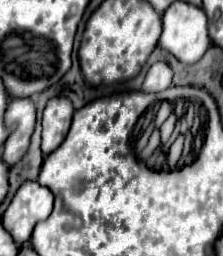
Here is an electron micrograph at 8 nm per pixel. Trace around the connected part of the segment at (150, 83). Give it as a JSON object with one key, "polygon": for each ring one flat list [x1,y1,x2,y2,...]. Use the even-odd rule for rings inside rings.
{"polygon":[[157,61,151,65,151,69,147,71,147,77,143,81,143,91,145,93,157,93,157,91,163,91,171,85,171,77,173,77,173,71,167,63,163,61]]}

